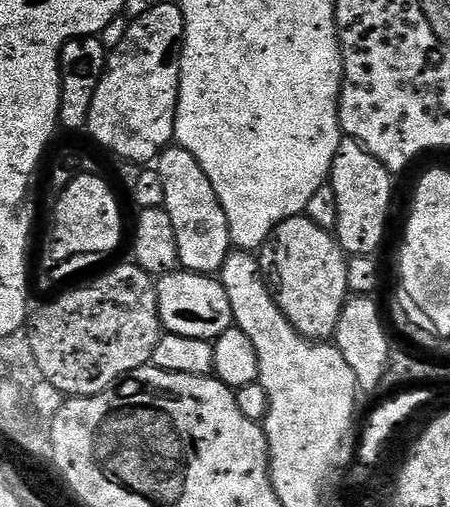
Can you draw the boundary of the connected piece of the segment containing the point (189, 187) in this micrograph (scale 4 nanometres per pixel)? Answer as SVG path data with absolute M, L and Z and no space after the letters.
M177 146L165 148L158 156L156 167L164 181L164 207L168 218L172 218L172 230L176 230L179 265L188 272L221 273L232 251L232 241L224 206L220 206L220 198L216 198L208 174L200 170L200 162L196 162L188 150Z

